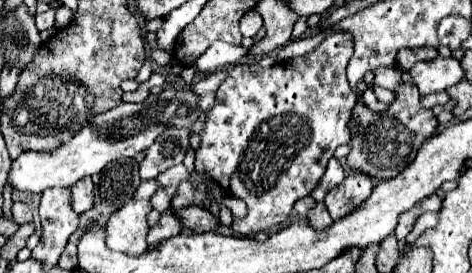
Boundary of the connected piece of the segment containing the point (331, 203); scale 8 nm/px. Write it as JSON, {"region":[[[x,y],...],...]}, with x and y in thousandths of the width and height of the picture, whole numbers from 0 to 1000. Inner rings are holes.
{"region":[[[739,634],[727,656],[727,670],[718,670],[689,714],[689,751],[697,766],[697,788],[706,802],[731,795],[744,766],[752,766],[752,751],[761,751],[761,736],[773,736],[786,714],[790,685],[794,678],[786,648],[769,648],[769,634],[765,641]]]}

